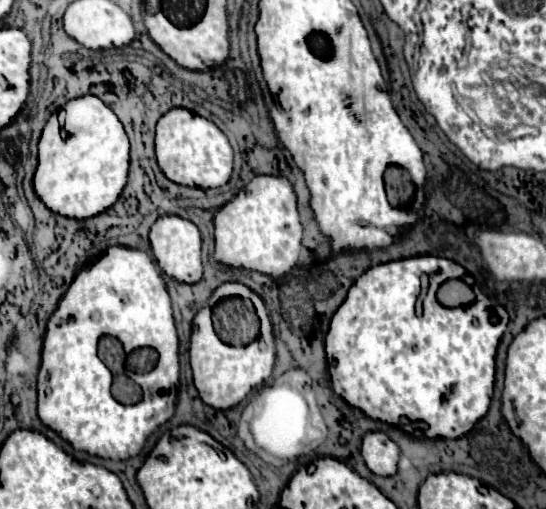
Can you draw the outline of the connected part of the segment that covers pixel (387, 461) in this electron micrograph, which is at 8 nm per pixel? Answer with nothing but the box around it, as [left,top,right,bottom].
[362,433,398,477]

